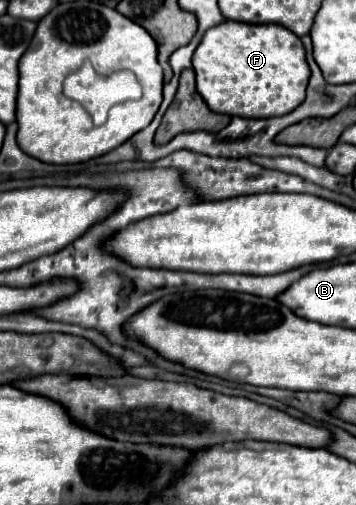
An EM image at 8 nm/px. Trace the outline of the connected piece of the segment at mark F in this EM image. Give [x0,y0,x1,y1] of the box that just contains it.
[193,20,309,118]

